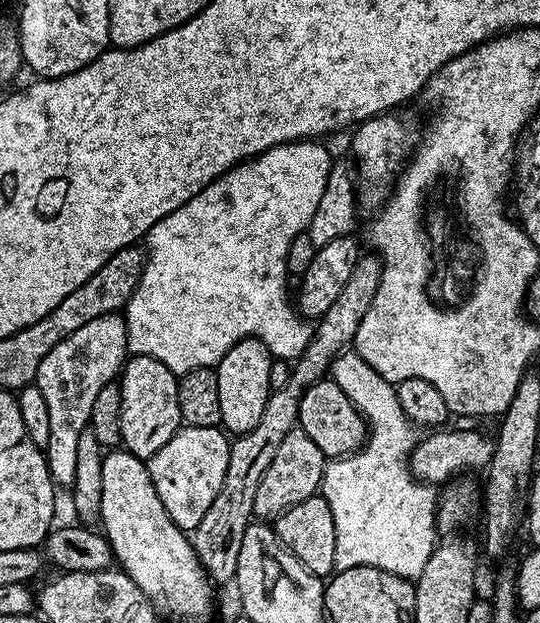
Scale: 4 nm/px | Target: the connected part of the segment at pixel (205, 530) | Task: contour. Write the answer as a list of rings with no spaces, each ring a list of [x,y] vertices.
[[[358,256],[339,299],[335,299],[335,303],[331,303],[331,307],[327,307],[325,314],[316,322],[317,330],[314,331],[313,338],[306,343],[297,365],[295,361],[290,368],[287,384],[270,392],[267,407],[263,407],[263,415],[259,415],[259,423],[255,423],[251,431],[240,434],[229,446],[229,462],[227,475],[223,475],[223,487],[219,487],[219,495],[215,495],[211,507],[207,507],[207,515],[199,519],[199,527],[191,530],[195,555],[214,582],[232,582],[237,576],[243,531],[254,520],[255,491],[259,491],[259,483],[267,467],[271,467],[271,459],[275,459],[279,443],[283,443],[292,429],[298,428],[299,399],[303,391],[322,380],[332,370],[333,360],[352,346],[355,331],[359,331],[359,323],[363,323],[363,315],[367,315],[371,307],[371,299],[375,297],[375,291],[379,289],[381,282],[383,264],[380,256],[372,256]]]

